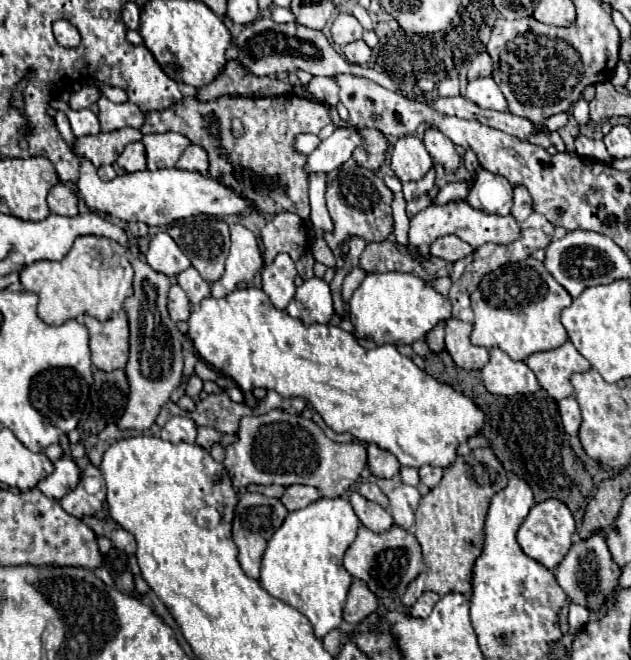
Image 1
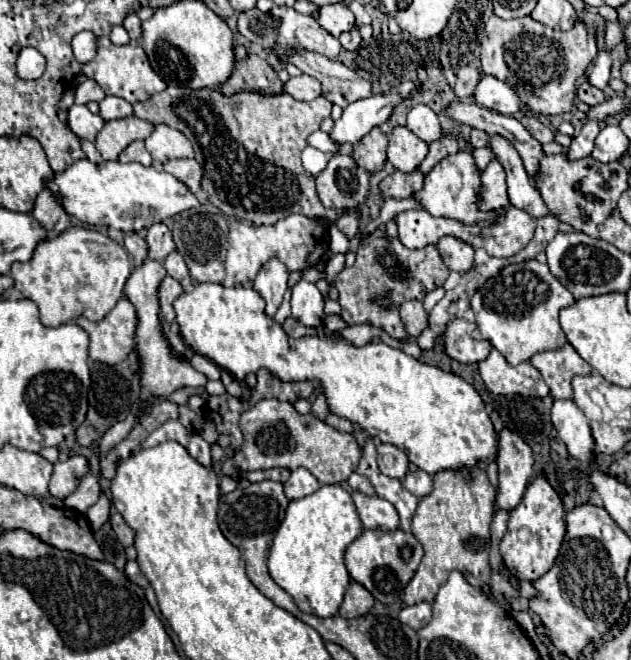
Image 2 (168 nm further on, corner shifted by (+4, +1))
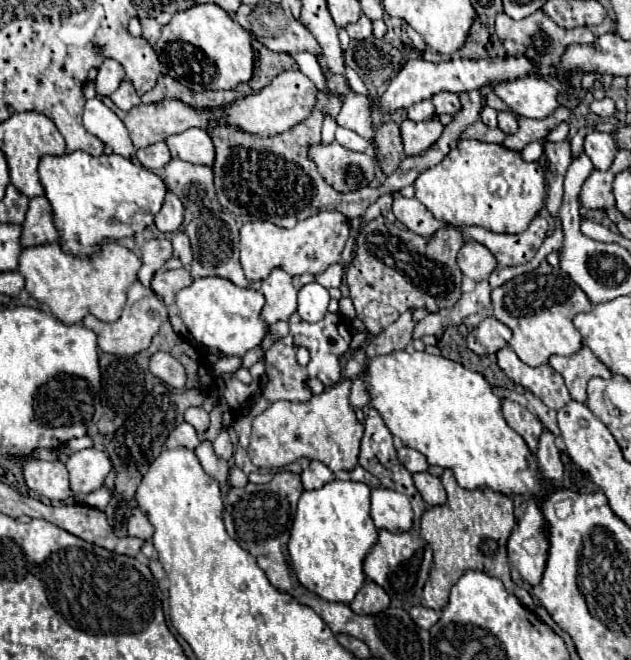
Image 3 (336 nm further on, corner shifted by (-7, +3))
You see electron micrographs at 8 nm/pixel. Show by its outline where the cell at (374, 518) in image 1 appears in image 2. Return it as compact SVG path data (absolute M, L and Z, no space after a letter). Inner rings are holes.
M352 492L352 498L354 498L354 504L356 504L356 510L358 510L358 516L364 524L364 528L368 530L384 530L384 532L392 532L398 528L400 520L398 520L398 512L396 508L380 498L380 496L366 496L362 492Z

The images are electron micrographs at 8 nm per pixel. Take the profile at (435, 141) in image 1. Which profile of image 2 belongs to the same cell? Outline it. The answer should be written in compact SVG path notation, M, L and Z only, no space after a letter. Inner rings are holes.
M416 104L410 108L408 116L406 116L406 126L418 136L422 138L424 142L432 142L432 140L438 140L442 136L442 128L440 128L440 122L438 122L438 116L436 112L426 106L426 104Z

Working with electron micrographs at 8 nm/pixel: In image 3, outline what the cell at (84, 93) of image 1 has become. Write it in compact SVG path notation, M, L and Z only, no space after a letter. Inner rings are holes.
M107 58L99 68L99 74L95 80L95 90L101 96L111 96L119 88L121 80L123 80L123 68L115 60Z

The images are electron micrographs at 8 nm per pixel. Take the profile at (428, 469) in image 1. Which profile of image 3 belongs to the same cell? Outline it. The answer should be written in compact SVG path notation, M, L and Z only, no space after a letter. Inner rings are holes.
M419 472L419 474L413 474L413 480L415 480L419 494L429 506L437 506L447 500L445 488L437 476L431 476L429 472Z

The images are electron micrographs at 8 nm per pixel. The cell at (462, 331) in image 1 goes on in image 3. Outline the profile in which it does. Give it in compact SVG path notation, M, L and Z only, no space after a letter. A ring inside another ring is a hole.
M485 318L467 334L467 348L479 356L499 352L511 338L511 330L495 318Z

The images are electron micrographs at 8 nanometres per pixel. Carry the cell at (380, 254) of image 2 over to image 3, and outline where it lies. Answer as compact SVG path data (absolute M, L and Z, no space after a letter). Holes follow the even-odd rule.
M377 216L375 220L363 224L357 236L355 256L345 272L345 282L349 286L351 300L357 310L357 318L365 324L365 328L371 334L379 334L383 328L393 324L409 308L439 310L439 308L453 306L461 296L461 270L455 262L457 250L461 246L463 246L463 236L459 234L459 230L453 230L453 228L439 230L435 238L425 240L425 238L419 238L417 234L399 230L395 224L387 222L383 216Z

